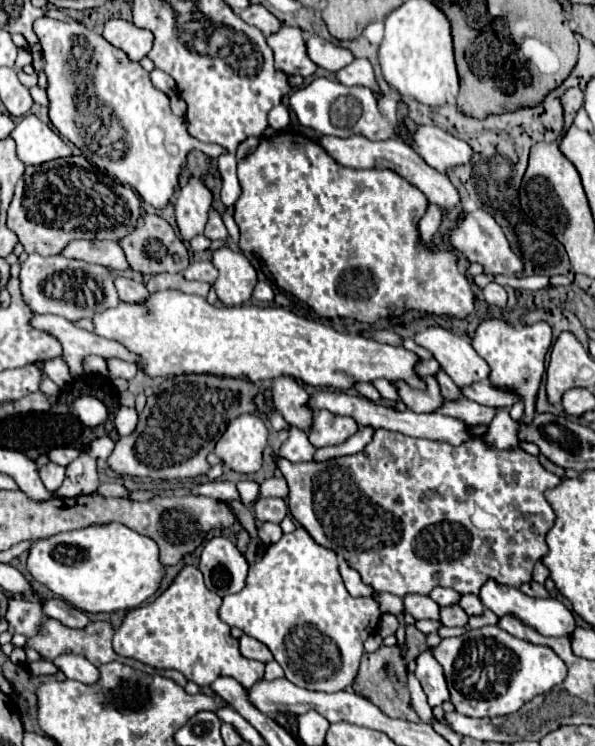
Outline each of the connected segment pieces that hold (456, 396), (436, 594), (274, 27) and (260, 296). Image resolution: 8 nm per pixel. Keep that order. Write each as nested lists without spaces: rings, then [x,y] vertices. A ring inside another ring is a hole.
[[[443,370],[437,374],[437,382],[439,382],[439,386],[441,386],[441,394],[443,394],[445,400],[455,402],[455,400],[463,400],[463,398],[465,398],[465,396],[461,394],[461,388],[459,388]]]
[[[437,586],[435,590],[431,590],[431,594],[429,594],[433,600],[457,600],[457,604],[459,604],[459,600],[461,600],[461,594],[459,592],[455,592],[455,590],[451,590],[451,588],[441,588],[441,586]]]
[[[251,4],[247,10],[243,10],[239,14],[247,24],[251,26],[257,26],[265,36],[271,36],[275,34],[279,28],[281,28],[281,22],[261,4]]]
[[[258,281],[254,288],[253,296],[257,300],[273,300],[273,289],[267,282]]]

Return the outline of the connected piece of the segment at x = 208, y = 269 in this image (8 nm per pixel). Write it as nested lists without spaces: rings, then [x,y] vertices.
[[[193,262],[185,272],[183,276],[187,280],[201,280],[201,282],[215,282],[217,278],[217,270],[213,266],[213,262]]]

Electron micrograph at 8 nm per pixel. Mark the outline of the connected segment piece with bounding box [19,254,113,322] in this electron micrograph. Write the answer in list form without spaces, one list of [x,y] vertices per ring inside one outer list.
[[[29,254],[29,258],[27,258],[27,260],[23,262],[23,266],[21,266],[19,278],[21,278],[21,294],[23,294],[25,302],[31,306],[33,312],[37,312],[37,314],[59,314],[59,316],[65,316],[65,318],[71,320],[71,322],[77,322],[77,320],[81,320],[81,318],[91,318],[91,314],[93,314],[95,308],[83,310],[83,306],[77,306],[73,300],[55,300],[53,296],[49,296],[49,294],[45,292],[47,280],[53,278],[55,274],[61,274],[61,272],[67,272],[67,270],[87,272],[87,274],[101,286],[101,290],[103,290],[103,294],[105,294],[105,304],[109,306],[109,296],[107,296],[109,290],[107,290],[107,288],[109,288],[109,280],[113,280],[113,274],[111,274],[107,268],[97,266],[97,264],[87,264],[87,262],[81,262],[81,260],[69,260],[69,258],[65,258],[65,256],[47,256],[47,258],[43,258],[43,256],[39,256],[39,254]]]

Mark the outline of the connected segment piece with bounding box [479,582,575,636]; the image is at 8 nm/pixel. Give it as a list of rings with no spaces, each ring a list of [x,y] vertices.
[[[487,582],[483,586],[483,590],[479,592],[481,602],[495,612],[499,618],[503,616],[513,616],[519,618],[525,626],[537,630],[543,636],[571,636],[571,632],[575,630],[575,618],[573,614],[555,598],[545,598],[545,600],[537,600],[531,596],[525,596],[521,590],[517,588],[509,588],[509,586],[499,586],[497,582]]]

